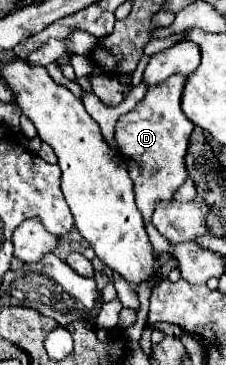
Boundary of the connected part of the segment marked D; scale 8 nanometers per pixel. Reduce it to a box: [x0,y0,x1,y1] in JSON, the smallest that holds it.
[115,75,193,221]

